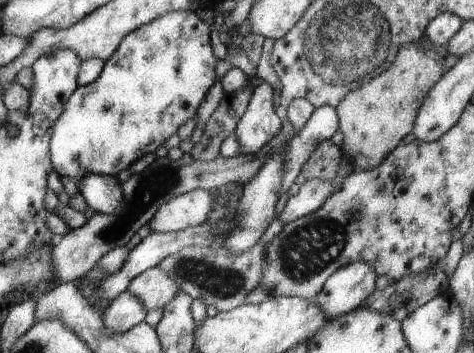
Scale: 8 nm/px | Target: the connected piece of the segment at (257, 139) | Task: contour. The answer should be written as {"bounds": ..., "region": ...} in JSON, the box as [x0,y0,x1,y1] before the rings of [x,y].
{"bounds":[234,82,283,154],"region":[[[261,82],[254,87],[245,112],[240,116],[234,135],[241,145],[242,152],[257,154],[282,130],[283,121],[273,108],[273,88]]]}

